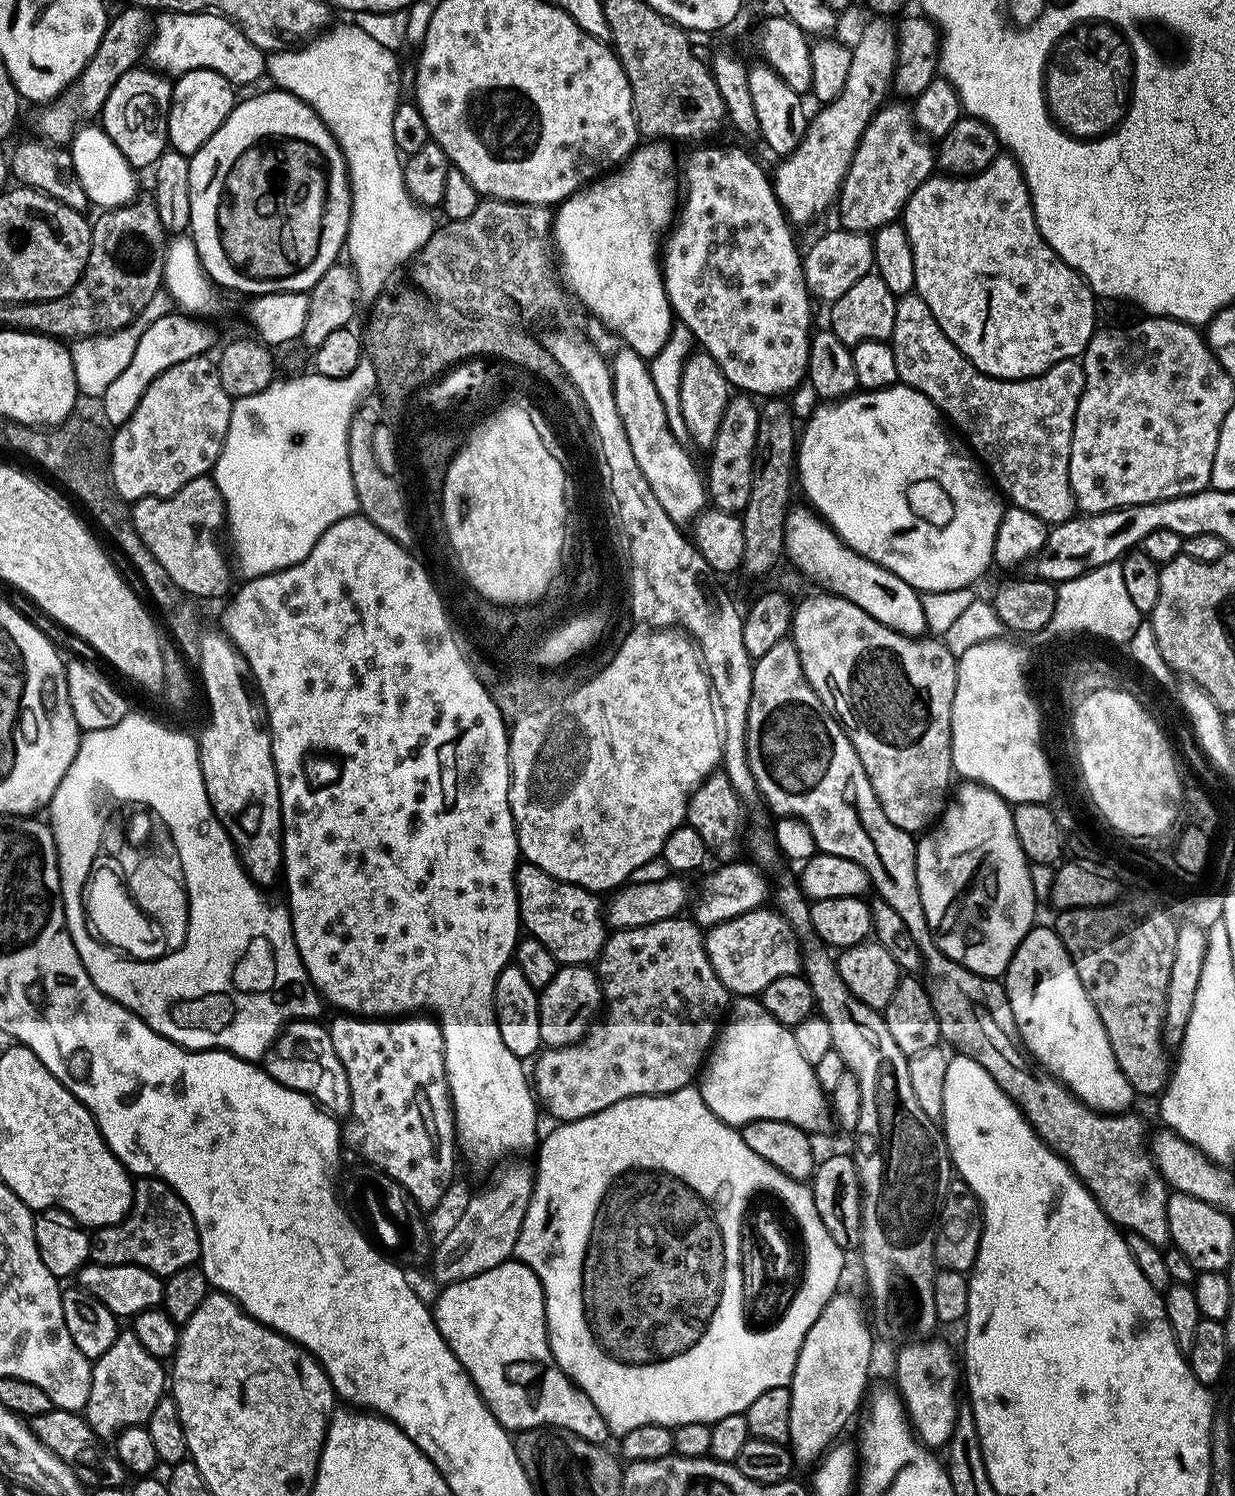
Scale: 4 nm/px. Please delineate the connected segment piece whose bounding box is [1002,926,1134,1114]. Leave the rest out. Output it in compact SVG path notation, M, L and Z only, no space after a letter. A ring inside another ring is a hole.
M1036 926L1026 934L1026 938L1016 947L1008 970L1002 977L1002 983L1010 998L1010 1010L1014 1010L1014 1022L1018 1026L1020 1043L1029 1057L1053 1076L1057 1076L1076 1097L1091 1108L1113 1114L1127 1113L1134 1099L1130 1082L1126 1074L1122 1074L1114 1058L1106 1026L1102 1026L1102 1018L1098 1010L1094 1010L1094 1002L1090 1002L1082 986L1082 978L1078 978L1074 962L1068 957L1068 951L1051 927Z

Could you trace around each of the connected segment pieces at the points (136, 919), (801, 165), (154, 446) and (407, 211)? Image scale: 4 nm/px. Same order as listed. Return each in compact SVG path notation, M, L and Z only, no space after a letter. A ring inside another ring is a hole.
M114 858L104 859L99 866L94 868L89 876L89 883L85 889L85 913L89 919L89 925L93 928L95 935L117 951L126 953L135 960L156 960L167 953L167 946L162 930L156 927L145 912L137 906L132 899L124 883L123 875L117 873L122 868L120 861Z
M872 19L876 20L870 21L861 30L856 44L851 45L850 74L846 77L842 94L823 105L819 109L821 112L809 119L802 142L798 142L796 149L779 161L776 176L774 172L776 197L793 225L810 223L831 200L833 203L839 197L852 155L856 153L866 126L893 91L892 77L896 74L900 49L898 28L895 23L891 24L891 19Z
M202 355L167 368L158 378L154 378L154 382L150 382L142 402L138 402L130 419L113 431L116 433L112 436L110 480L114 488L116 483L117 490L128 502L147 496L173 496L175 492L182 490L182 486L215 469L230 426L233 397L228 396L226 390L222 390L220 369L208 359L207 355Z
M348 24L337 32L332 31L325 31L303 46L290 48L287 52L271 53L266 60L266 72L269 77L272 75L277 89L294 94L311 106L340 143L344 162L348 166L348 183L352 186L352 217L348 223L346 260L356 275L359 299L371 302L382 290L384 276L407 265L423 248L432 236L434 224L428 213L431 211L417 204L406 190L402 153L396 149L394 142L394 110L402 100L400 64L395 54L364 28Z

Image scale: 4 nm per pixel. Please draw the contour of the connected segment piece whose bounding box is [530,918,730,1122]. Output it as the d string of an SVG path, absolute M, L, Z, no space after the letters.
M684 919L663 920L662 922L654 922L650 926L638 926L637 928L622 928L613 931L605 939L604 949L601 950L598 957L598 965L600 964L600 968L598 967L600 990L603 999L606 1001L602 1019L593 1023L592 1027L588 1029L587 1036L576 1044L568 1044L564 1048L545 1047L535 1057L536 1069L531 1069L530 1072L530 1080L534 1085L534 1095L539 1107L543 1111L545 1108L553 1116L553 1121L581 1120L590 1114L598 1114L602 1110L614 1106L614 1102L622 1102L631 1096L665 1096L667 1092L677 1092L680 1088L689 1087L697 1079L698 1073L701 1071L714 1041L717 1039L718 1029L729 1011L730 993L728 987L718 978L718 974L706 954L706 946L704 945L705 933L695 919Z

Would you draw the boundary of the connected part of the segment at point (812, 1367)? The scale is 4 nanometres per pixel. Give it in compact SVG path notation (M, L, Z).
M832 1296L802 1342L792 1383L788 1388L788 1444L792 1449L792 1459L797 1465L815 1465L820 1457L837 1443L839 1436L836 1435L851 1422L856 1411L861 1411L862 1401L869 1391L868 1371L871 1368L872 1332L864 1321L863 1306L852 1296Z

